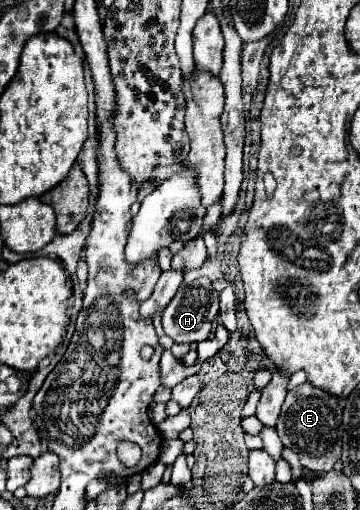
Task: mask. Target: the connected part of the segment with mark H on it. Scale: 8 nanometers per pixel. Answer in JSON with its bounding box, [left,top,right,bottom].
[162,278,218,344]

